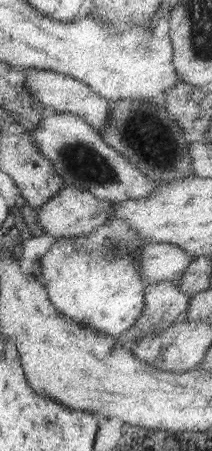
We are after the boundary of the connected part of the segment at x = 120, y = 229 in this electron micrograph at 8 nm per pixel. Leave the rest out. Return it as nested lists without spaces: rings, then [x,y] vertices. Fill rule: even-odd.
[[[107,219],[104,224],[86,235],[62,238],[54,243],[50,252],[40,257],[40,282],[46,287],[52,305],[63,316],[72,318],[74,322],[96,330],[97,333],[122,337],[142,317],[144,311],[144,290],[149,284],[142,279],[136,257],[144,244],[140,233],[136,233],[136,229],[132,229],[124,219]]]

